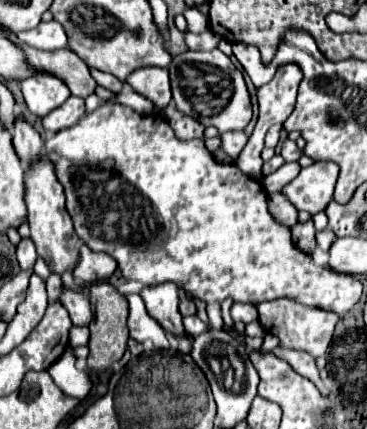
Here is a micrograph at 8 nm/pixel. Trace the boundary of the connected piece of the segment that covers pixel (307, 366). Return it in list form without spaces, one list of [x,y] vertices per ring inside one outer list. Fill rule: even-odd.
[[[281,347],[275,348],[273,352],[279,358],[286,360],[298,374],[312,380],[324,396],[329,395],[329,391],[326,389],[320,378],[316,360],[312,356],[306,352],[284,349]]]

